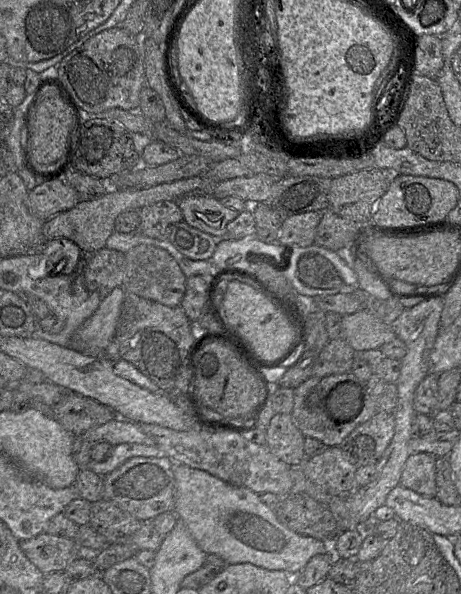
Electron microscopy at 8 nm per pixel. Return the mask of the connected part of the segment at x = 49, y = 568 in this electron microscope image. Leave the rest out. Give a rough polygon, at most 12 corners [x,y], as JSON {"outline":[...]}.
{"outline":[[46,532],[19,541],[44,575],[64,571],[76,557],[73,539]]}

